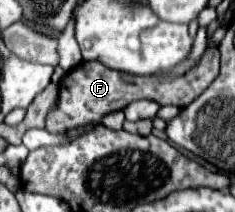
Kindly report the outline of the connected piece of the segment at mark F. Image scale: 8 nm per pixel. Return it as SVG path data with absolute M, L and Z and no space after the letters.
M211 48L203 54L199 66L195 66L191 72L187 72L183 78L167 78L159 80L157 76L131 76L123 74L111 68L105 68L101 62L81 62L75 68L71 68L61 84L59 84L59 98L53 104L53 108L47 112L45 118L45 130L51 134L67 134L69 130L85 128L89 124L99 124L105 114L123 110L127 104L135 100L153 100L161 106L173 104L179 108L189 106L209 84L219 76L219 52L217 48Z

